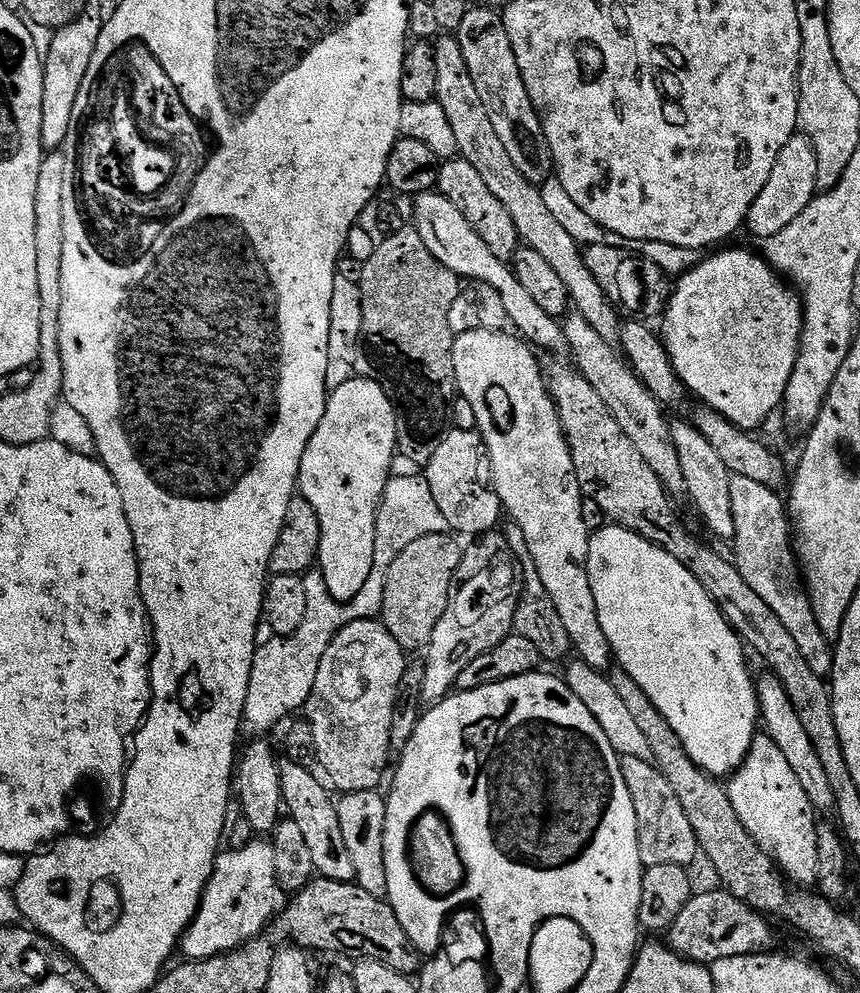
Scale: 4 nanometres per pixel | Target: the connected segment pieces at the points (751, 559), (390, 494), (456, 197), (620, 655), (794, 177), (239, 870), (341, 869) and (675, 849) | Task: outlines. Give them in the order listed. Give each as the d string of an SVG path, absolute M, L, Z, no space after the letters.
M733 476L730 482L730 502L734 505L736 569L742 578L746 578L750 590L754 590L754 594L758 594L758 598L762 598L762 602L774 610L782 626L786 626L786 631L793 636L810 670L819 676L831 677L834 648L818 627L818 618L814 618L812 603L794 551L788 510L781 493L751 478Z
M418 475L412 478L400 478L392 476L388 481L383 498L380 499L380 509L376 515L376 549L374 550L374 570L370 570L370 579L366 581L366 586L362 586L362 591L358 593L358 598L354 598L345 604L339 604L339 602L336 601L336 597L331 596L331 594L328 593L326 582L322 578L322 574L319 572L319 570L309 571L307 575L304 576L304 585L306 586L306 618L302 622L302 626L298 626L295 636L290 636L287 638L268 638L268 641L266 641L265 644L263 641L263 643L257 647L256 657L254 658L252 669L250 670L250 686L248 687L248 697L246 698L246 706L244 707L244 719L242 721L243 727L247 729L247 731L249 728L250 731L256 732L252 734L268 734L264 732L270 731L271 728L279 722L279 720L286 719L291 712L296 712L299 710L299 708L301 711L301 709L307 705L308 699L310 698L310 690L314 690L314 678L318 678L318 666L322 662L322 654L326 654L326 646L330 646L332 639L350 622L354 622L355 620L371 620L380 616L380 611L382 610L382 598L384 597L384 583L386 582L386 574L390 570L390 566L394 562L394 558L398 558L398 554L402 554L402 550L406 550L406 546L410 546L410 542L418 542L418 538L426 538L430 534L442 534L443 532L448 531L449 527L448 523L446 522L446 518L442 515L442 510L438 510L438 502L434 502L434 494L430 490L427 479L425 479L423 475Z
M463 158L443 161L438 168L438 191L440 195L450 198L450 202L454 202L454 206L458 206L462 214L466 214L466 222L470 222L470 226L478 230L478 238L482 238L482 242L490 246L490 250L499 260L505 262L512 260L517 248L522 244L514 220L507 213L506 206L502 206L498 198L494 198L494 193L487 188L482 174L478 174L478 170L470 166L470 162Z
M609 523L607 527L600 528L597 532L595 529L589 535L588 577L590 578L590 590L594 590L594 606L598 606L598 622L602 622L602 634L606 634L606 638L610 642L615 663L624 668L626 674L630 674L630 678L634 678L634 682L638 682L638 686L642 686L646 698L650 698L650 702L654 702L658 714L662 714L662 718L666 718L666 722L670 722L670 730L674 730L674 734L678 734L686 754L690 754L690 758L700 769L717 778L731 777L733 772L737 772L743 766L745 758L748 757L748 752L752 749L752 741L758 735L758 721L760 720L760 703L756 697L754 676L748 673L748 660L744 657L746 645L740 635L728 625L722 610L718 610L714 598L710 598L710 594L706 594L702 582L698 582L698 578L694 578L688 565L678 562L678 558L666 554L666 550L646 542L646 538L642 538L630 530L620 528L613 523Z
M799 134L790 138L780 151L780 161L770 170L770 178L766 178L766 186L762 186L762 194L754 198L754 206L750 206L746 221L747 231L757 236L757 241L763 242L774 234L779 234L785 226L790 226L794 218L810 206L810 202L818 195L817 159L814 146L805 136Z
M255 838L242 849L221 851L212 867L212 876L204 887L204 897L200 900L196 917L178 945L179 951L184 951L188 955L185 957L192 962L235 952L249 940L257 939L267 924L269 927L278 912L276 896L274 850L267 839Z
M287 759L281 763L283 807L287 815L294 822L298 822L301 833L306 834L306 846L310 849L319 875L325 880L353 883L356 878L354 861L350 858L350 853L346 851L346 842L342 838L342 825L338 823L336 800L333 793L322 783L321 777L319 775L316 777L314 772Z
M627 757L622 763L622 778L630 790L634 802L634 814L638 818L638 854L645 862L684 862L688 852L692 856L701 855L700 844L696 841L694 826L678 802L678 794L666 782L666 778L652 760L639 760L638 757Z

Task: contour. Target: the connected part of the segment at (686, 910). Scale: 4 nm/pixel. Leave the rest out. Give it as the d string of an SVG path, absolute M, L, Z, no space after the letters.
M697 891L686 902L686 906L682 906L682 914L674 918L666 933L666 943L683 959L714 966L719 960L767 953L772 944L772 928L767 922L769 923L756 909L726 891Z

